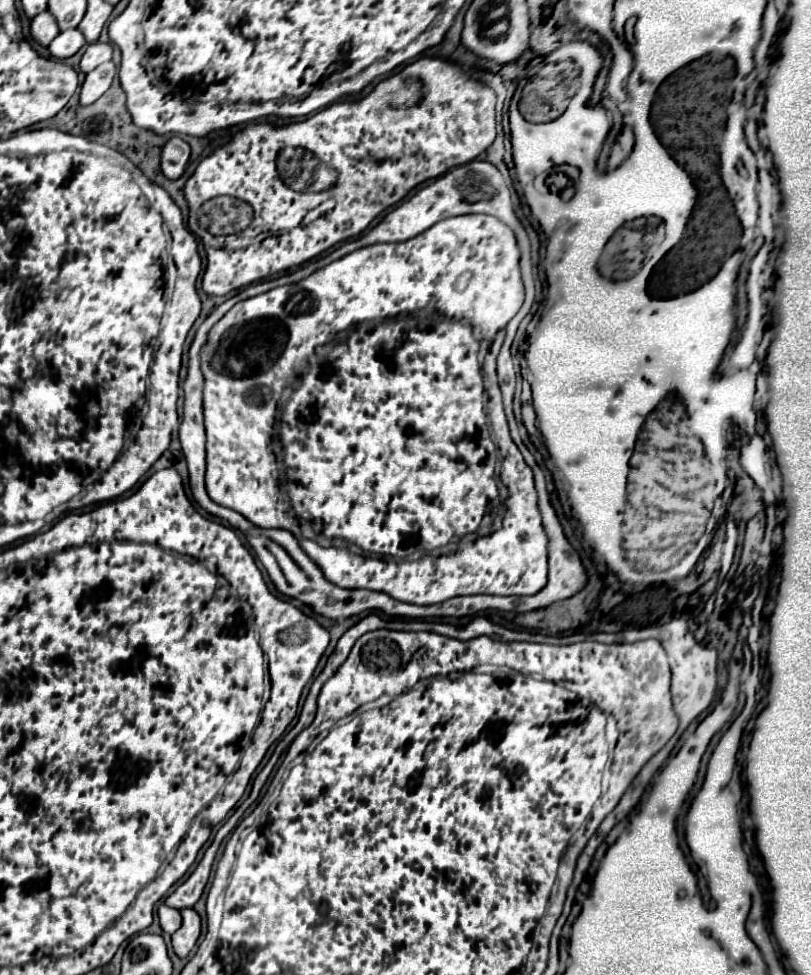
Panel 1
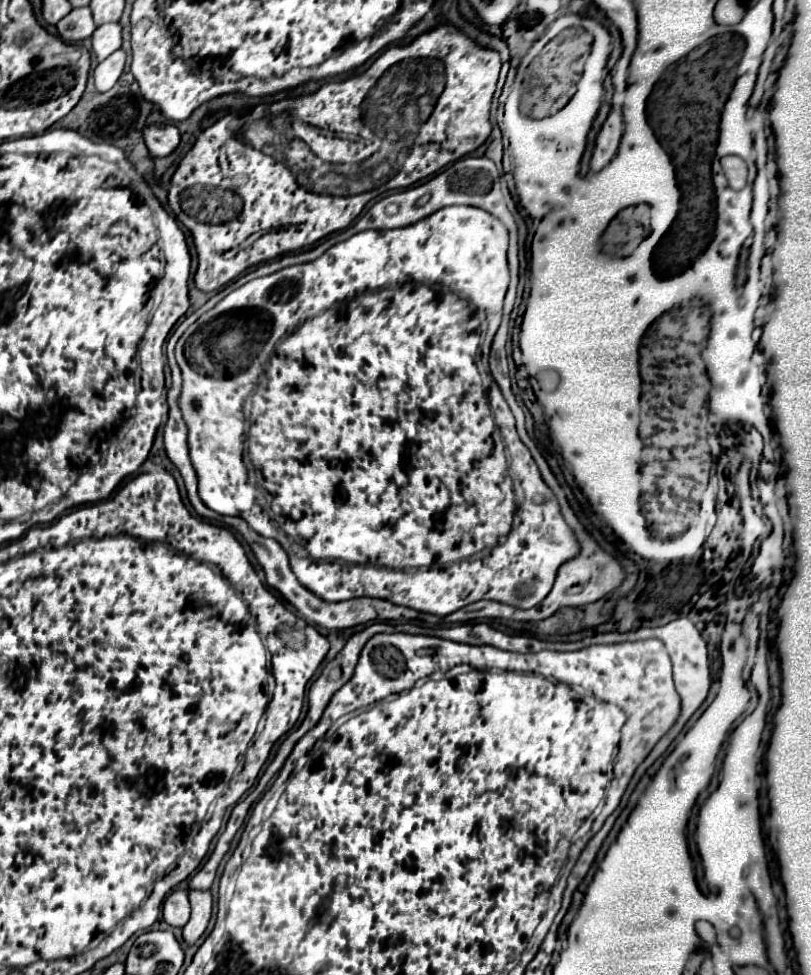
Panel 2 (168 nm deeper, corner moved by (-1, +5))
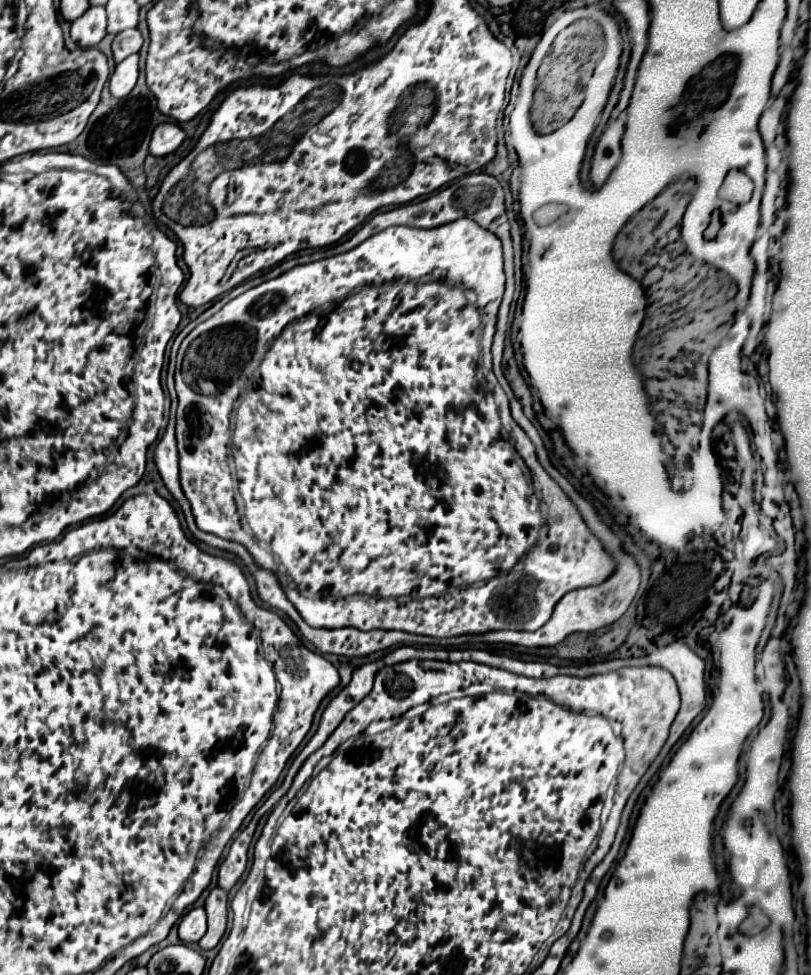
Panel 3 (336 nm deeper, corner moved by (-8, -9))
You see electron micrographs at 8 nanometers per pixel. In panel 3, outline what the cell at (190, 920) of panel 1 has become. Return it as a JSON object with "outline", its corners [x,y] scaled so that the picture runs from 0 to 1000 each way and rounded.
{"outline":[[[264,911],[259,915],[259,919],[254,921],[252,933],[254,933],[254,939],[256,939],[256,954],[247,962],[244,970],[249,974],[261,974],[271,966],[271,962],[274,962],[274,958],[279,954],[279,939],[281,939],[279,915],[271,913],[271,911]]]}

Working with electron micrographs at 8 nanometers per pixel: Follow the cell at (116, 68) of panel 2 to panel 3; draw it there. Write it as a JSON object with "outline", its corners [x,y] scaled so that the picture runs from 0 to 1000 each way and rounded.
{"outline":[[[170,55],[158,57],[155,62],[150,62],[141,76],[136,78],[136,94],[141,101],[153,101],[163,94],[165,86],[170,82]]]}

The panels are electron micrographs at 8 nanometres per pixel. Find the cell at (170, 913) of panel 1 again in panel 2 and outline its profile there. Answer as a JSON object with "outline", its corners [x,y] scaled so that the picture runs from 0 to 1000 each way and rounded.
{"outline":[[[216,913],[201,927],[201,942],[206,948],[226,952],[236,942],[236,929],[228,913]]]}

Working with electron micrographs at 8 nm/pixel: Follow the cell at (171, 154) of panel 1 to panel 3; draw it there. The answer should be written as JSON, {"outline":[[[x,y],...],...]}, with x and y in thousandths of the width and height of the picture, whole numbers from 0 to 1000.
{"outline":[[[195,127],[192,135],[187,137],[187,148],[185,148],[185,158],[187,160],[205,160],[212,158],[224,146],[227,146],[229,137],[219,127]]]}

